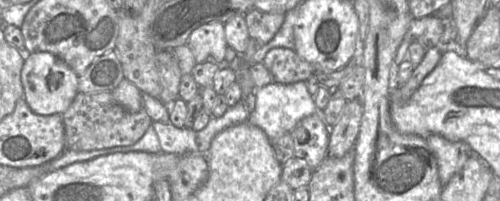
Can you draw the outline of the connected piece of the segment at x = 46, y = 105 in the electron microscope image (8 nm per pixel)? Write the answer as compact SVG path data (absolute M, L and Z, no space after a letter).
M50 52L26 53L25 55L21 70L23 99L36 114L63 114L79 92L79 76L63 60Z

